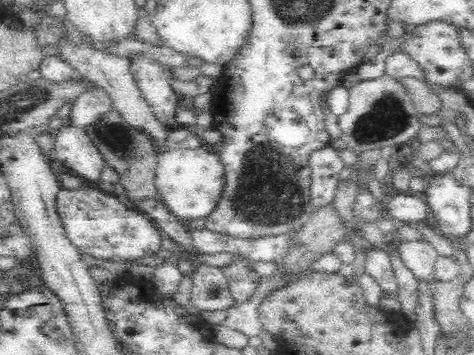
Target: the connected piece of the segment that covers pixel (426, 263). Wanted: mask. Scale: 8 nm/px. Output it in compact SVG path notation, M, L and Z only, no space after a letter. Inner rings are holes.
M424 238L403 243L401 253L403 253L403 261L418 280L430 281L434 279L433 266L440 255L431 243Z

